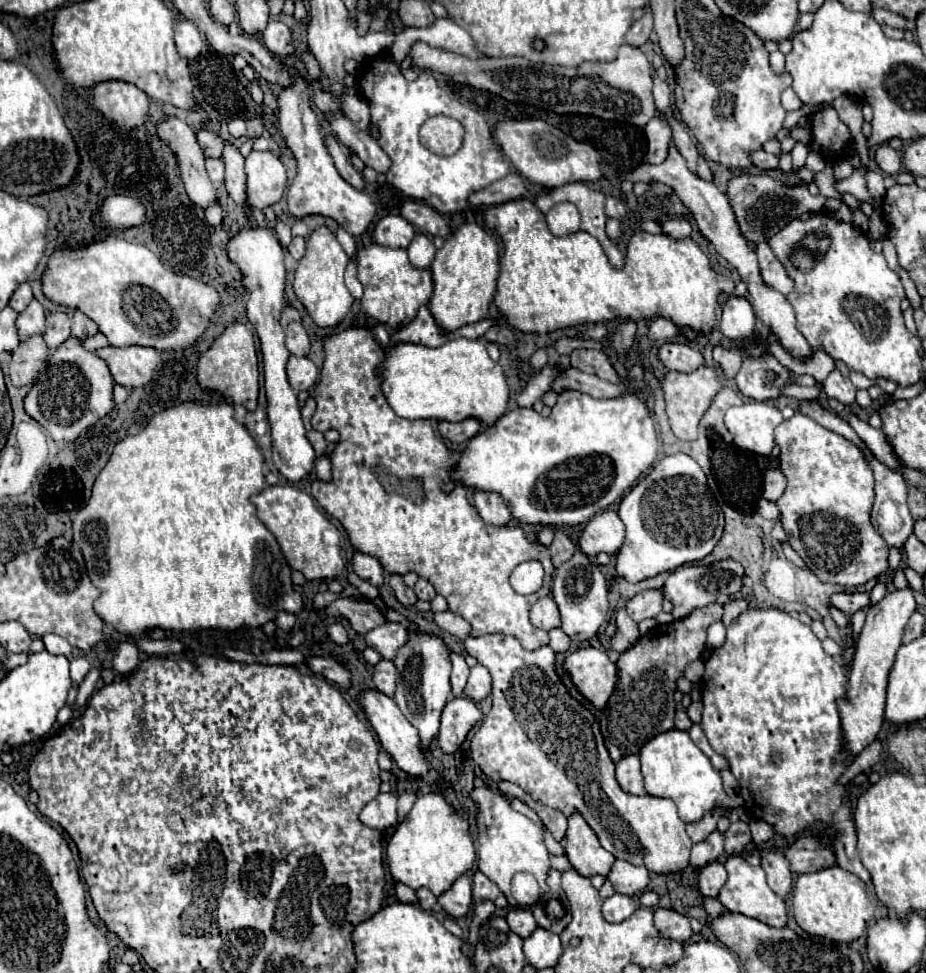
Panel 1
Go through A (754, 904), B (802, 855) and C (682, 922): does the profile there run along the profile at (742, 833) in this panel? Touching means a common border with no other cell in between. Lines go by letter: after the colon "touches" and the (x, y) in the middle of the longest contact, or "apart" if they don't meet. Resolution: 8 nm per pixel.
A: touches (734, 855)
B: apart
C: apart

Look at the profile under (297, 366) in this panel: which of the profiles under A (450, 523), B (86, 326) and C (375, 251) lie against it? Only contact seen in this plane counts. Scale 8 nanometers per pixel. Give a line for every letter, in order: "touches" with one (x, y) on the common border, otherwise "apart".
A: touches (317, 380)
B: apart
C: apart

